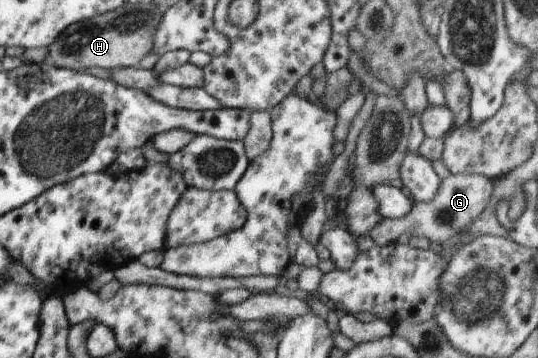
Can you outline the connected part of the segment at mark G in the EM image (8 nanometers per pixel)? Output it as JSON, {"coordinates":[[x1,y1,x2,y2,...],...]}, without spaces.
{"coordinates":[[450,174,449,177,442,179,439,189,435,192,435,197,431,201,415,202,407,215,400,218,383,218,370,232,370,237,377,246,386,246,387,244,397,243,397,238,403,233,415,237,425,237,430,243,443,243,443,241,456,241,460,238,464,229,474,220,479,219,484,209,488,206,494,190,492,178,483,174]]}

